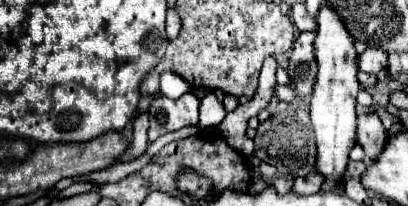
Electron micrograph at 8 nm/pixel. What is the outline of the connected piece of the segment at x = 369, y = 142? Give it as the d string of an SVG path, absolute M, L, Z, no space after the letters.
M376 113L358 117L358 143L366 151L368 161L376 161L386 145L386 129Z

